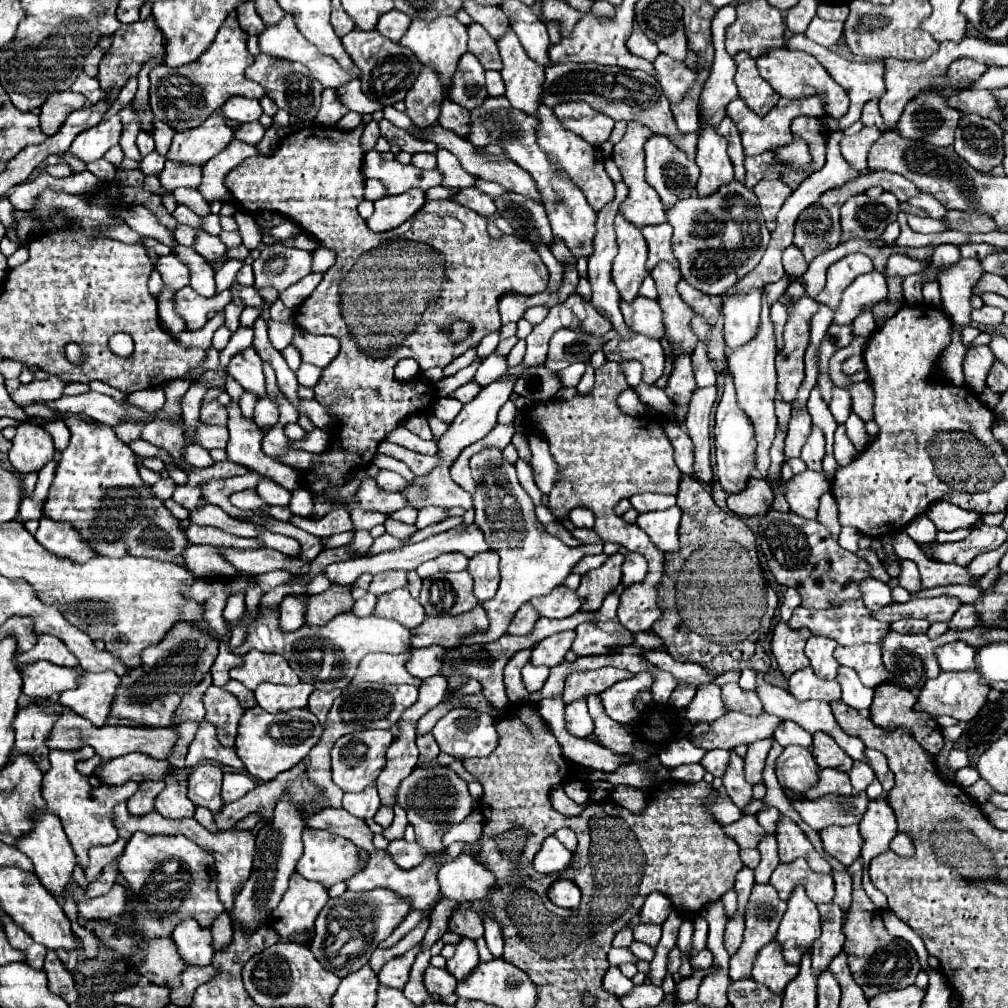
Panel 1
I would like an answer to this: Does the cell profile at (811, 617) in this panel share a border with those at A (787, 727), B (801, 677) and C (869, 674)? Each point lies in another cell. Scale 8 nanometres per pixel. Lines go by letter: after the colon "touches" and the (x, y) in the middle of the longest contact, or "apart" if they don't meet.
A: apart
B: apart
C: touches (860, 644)

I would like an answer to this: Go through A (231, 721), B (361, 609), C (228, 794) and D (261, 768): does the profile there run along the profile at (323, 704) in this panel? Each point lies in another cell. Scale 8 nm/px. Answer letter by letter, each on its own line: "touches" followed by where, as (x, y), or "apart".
A: apart
B: apart
C: apart
D: touches (315, 715)

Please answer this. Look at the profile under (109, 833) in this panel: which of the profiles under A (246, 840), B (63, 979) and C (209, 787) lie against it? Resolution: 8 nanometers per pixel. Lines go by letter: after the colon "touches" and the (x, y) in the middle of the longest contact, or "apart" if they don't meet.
A: touches (112, 816)
B: apart
C: apart

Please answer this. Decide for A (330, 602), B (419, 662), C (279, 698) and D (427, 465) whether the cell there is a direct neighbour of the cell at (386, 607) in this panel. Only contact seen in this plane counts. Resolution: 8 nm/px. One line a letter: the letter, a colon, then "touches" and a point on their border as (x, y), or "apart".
A: apart
B: apart
C: apart
D: apart

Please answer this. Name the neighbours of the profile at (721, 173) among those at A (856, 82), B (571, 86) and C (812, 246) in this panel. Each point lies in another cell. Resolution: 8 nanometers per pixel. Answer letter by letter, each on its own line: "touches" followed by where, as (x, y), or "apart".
A: apart
B: touches (696, 146)
C: apart

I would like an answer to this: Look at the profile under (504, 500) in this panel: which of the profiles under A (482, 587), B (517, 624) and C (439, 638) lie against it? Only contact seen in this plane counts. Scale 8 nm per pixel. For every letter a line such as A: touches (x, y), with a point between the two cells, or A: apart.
A: touches (498, 573)
B: touches (515, 613)
C: touches (481, 631)

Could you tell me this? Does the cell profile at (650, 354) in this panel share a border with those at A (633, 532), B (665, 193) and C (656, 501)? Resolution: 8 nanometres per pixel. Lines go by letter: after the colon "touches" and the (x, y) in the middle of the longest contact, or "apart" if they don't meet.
A: touches (614, 361)
B: apart
C: apart

